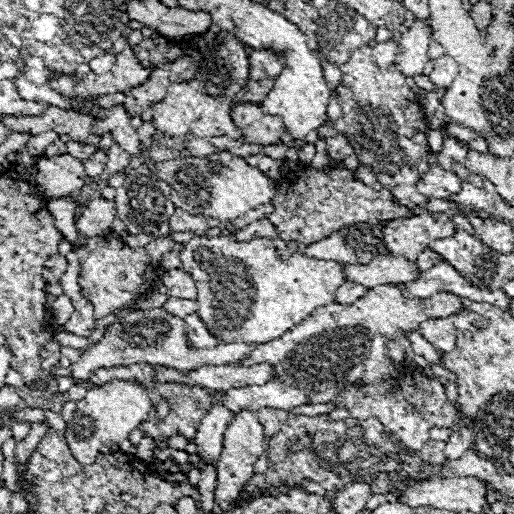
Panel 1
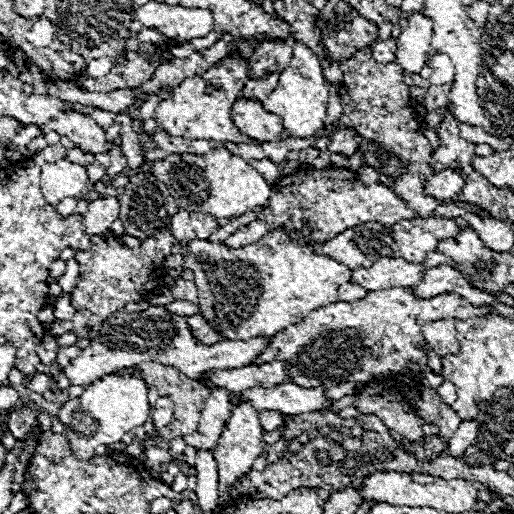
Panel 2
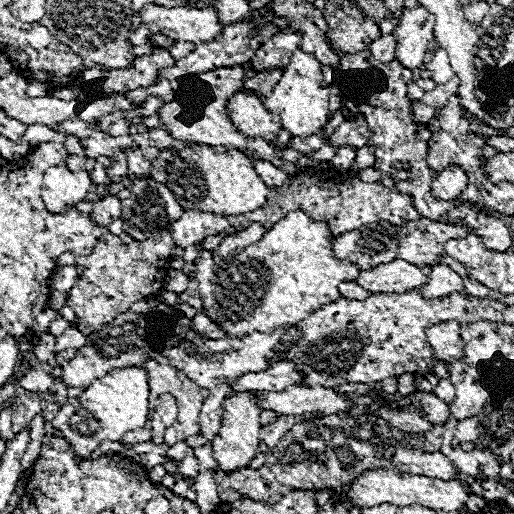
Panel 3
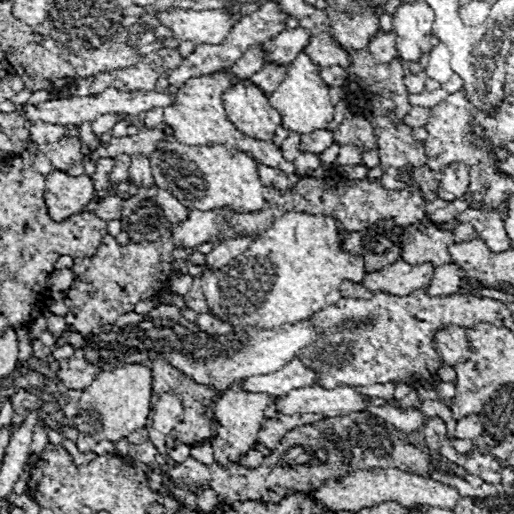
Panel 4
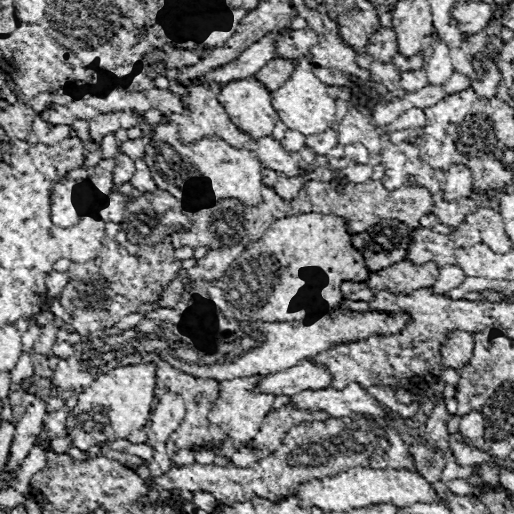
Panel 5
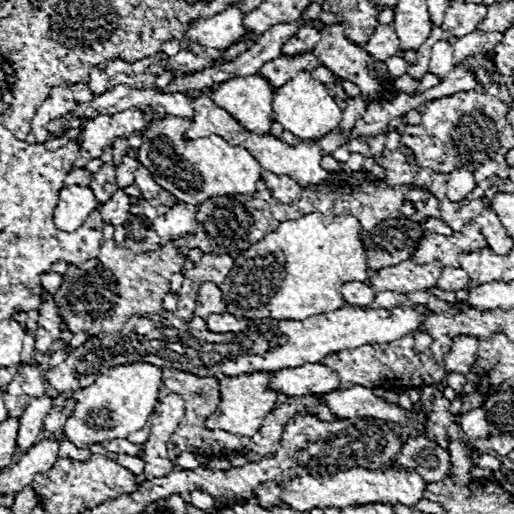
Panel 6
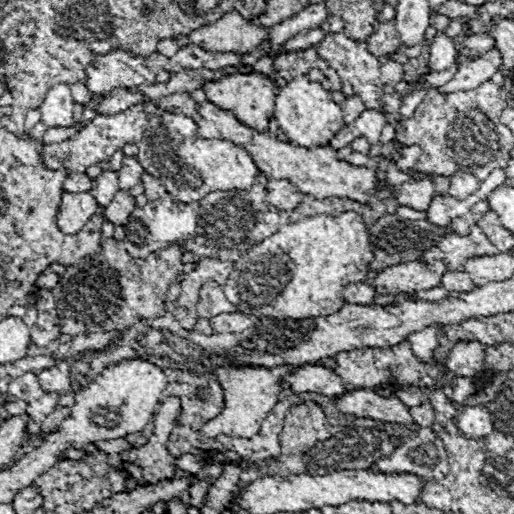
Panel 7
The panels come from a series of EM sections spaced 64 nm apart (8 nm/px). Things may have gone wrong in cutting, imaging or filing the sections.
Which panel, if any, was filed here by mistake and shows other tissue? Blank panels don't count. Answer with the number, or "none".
none

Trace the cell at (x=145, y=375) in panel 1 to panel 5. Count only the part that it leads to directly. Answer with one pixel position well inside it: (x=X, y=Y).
(x=200, y=395)

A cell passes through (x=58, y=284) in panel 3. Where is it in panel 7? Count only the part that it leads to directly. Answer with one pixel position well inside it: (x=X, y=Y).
(x=48, y=280)

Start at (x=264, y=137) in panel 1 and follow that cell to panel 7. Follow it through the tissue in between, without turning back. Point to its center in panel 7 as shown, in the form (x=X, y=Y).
(x=251, y=96)

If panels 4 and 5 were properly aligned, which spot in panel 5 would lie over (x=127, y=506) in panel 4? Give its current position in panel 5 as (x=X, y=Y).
(x=127, y=506)

